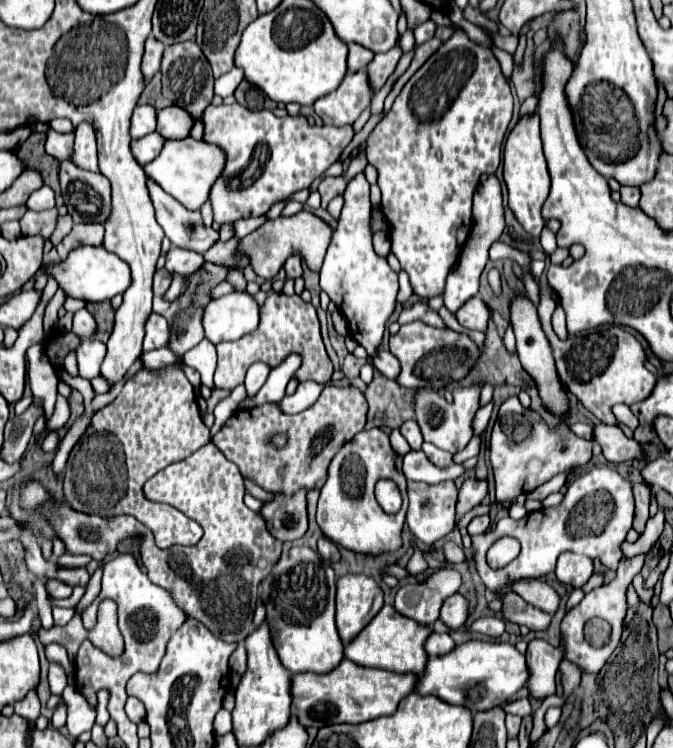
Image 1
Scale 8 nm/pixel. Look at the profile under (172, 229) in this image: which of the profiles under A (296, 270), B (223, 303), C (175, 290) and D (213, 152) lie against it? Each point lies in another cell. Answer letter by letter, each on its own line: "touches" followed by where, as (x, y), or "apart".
A: apart
B: apart
C: apart
D: touches (172, 195)

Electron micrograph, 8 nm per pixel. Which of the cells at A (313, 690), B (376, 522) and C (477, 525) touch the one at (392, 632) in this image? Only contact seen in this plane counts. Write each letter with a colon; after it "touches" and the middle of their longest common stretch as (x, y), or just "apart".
A: touches (378, 668)
B: apart
C: apart

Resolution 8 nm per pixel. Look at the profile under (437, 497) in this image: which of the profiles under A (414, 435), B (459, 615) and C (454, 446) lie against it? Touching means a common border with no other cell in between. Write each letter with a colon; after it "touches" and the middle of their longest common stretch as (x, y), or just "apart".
A: apart
B: apart
C: apart

